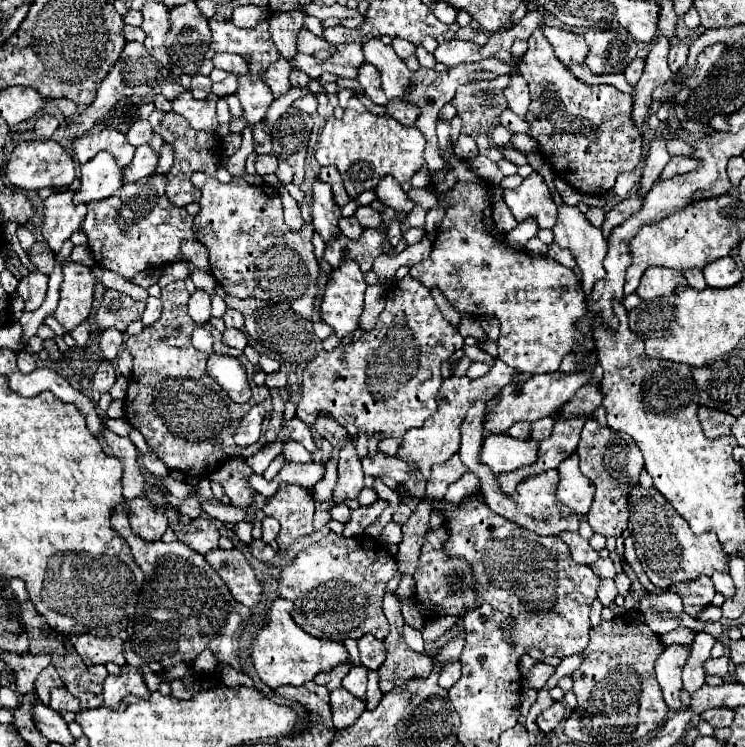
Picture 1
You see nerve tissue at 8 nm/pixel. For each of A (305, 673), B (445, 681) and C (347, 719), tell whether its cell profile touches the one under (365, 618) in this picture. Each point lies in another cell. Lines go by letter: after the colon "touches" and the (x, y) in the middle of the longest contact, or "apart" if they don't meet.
A: touches (301, 627)
B: apart
C: apart

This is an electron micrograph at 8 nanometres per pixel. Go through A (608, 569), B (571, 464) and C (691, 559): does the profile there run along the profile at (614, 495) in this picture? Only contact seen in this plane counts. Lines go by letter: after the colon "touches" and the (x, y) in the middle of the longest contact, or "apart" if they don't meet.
A: apart
B: touches (590, 481)
C: touches (627, 504)

